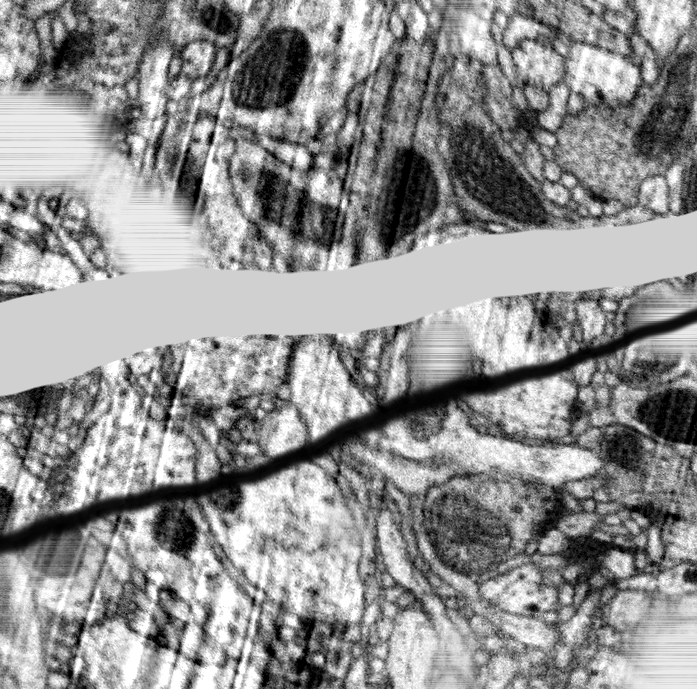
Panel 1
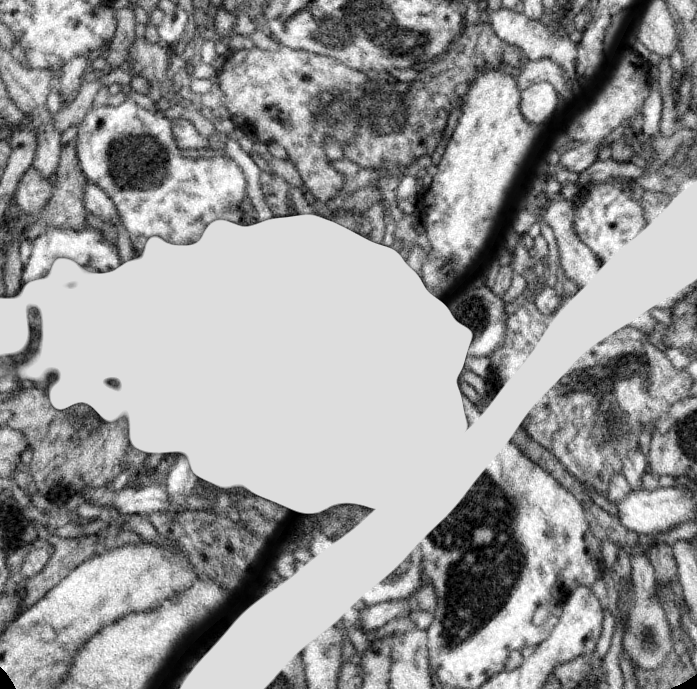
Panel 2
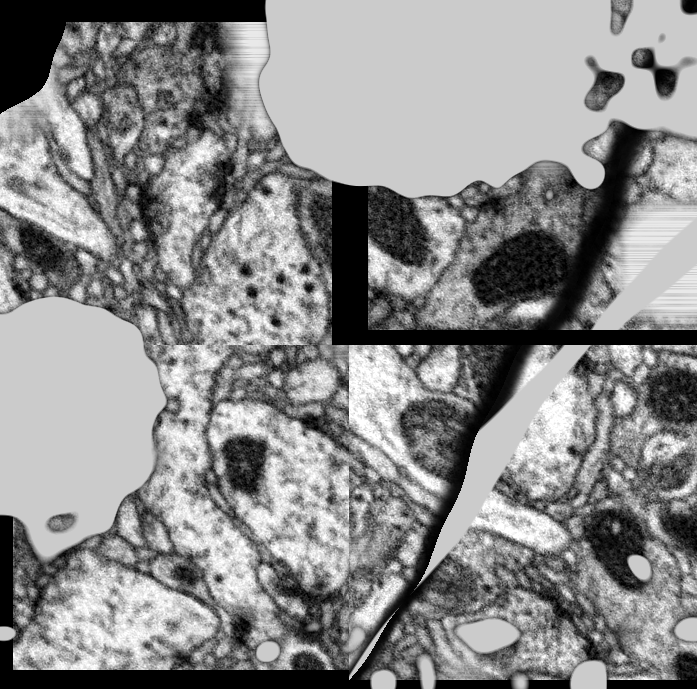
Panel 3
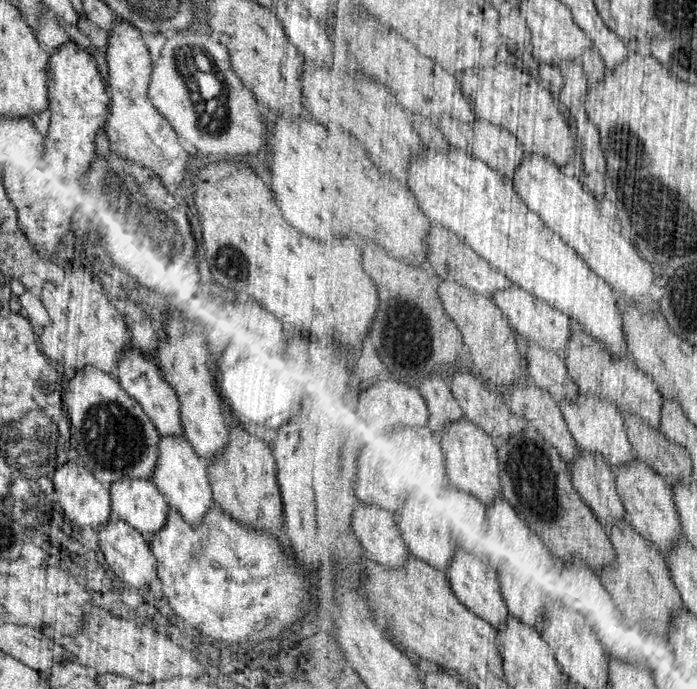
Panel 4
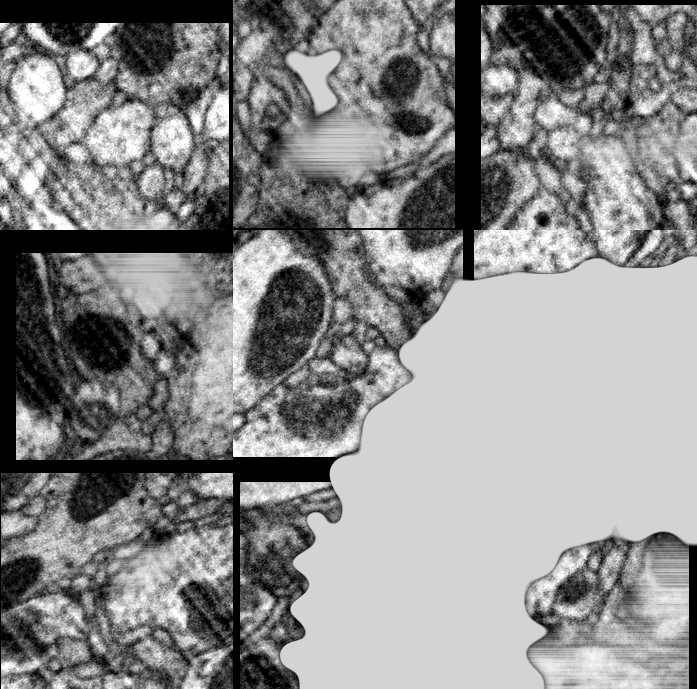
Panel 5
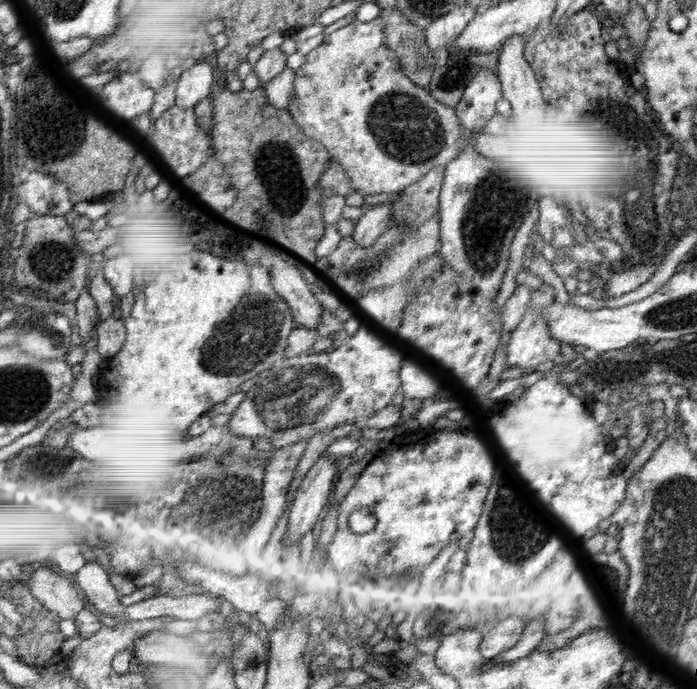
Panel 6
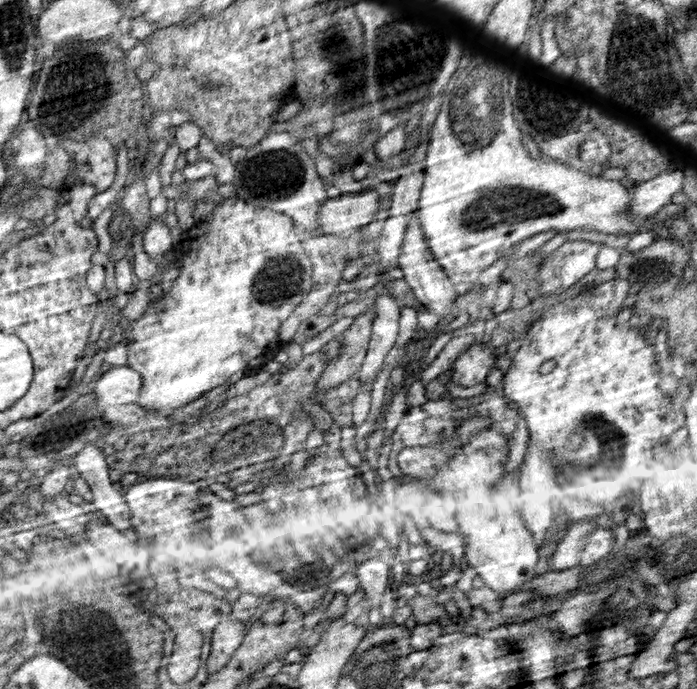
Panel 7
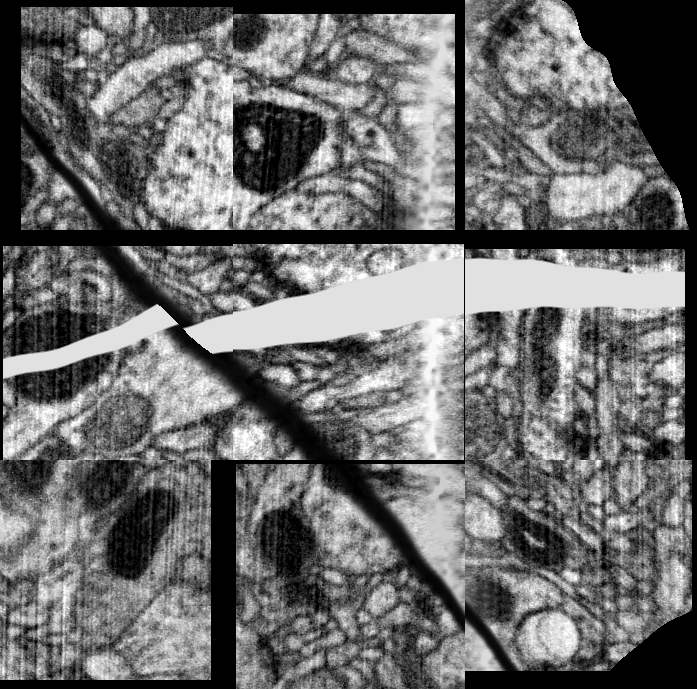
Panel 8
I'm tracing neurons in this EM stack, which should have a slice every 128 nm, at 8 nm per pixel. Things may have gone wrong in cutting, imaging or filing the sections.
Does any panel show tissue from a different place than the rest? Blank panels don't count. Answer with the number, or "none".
4

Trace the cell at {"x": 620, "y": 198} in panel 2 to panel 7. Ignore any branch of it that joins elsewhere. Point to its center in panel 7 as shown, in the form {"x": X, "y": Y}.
{"x": 97, "y": 161}

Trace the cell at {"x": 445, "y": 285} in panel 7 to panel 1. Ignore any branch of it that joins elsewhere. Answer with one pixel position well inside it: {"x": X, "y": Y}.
{"x": 281, "y": 434}

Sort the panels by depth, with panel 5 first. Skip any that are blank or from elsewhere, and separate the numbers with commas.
5, 3, 1, 6, 8, 7, 2

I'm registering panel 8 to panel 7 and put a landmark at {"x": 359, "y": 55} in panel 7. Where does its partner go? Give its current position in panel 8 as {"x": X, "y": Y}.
{"x": 122, "y": 532}

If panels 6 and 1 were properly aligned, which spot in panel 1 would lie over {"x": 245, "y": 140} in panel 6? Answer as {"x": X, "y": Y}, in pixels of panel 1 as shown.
{"x": 427, "y": 78}

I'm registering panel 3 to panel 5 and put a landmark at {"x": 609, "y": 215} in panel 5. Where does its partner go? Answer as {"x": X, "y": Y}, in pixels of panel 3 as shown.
{"x": 193, "y": 196}

